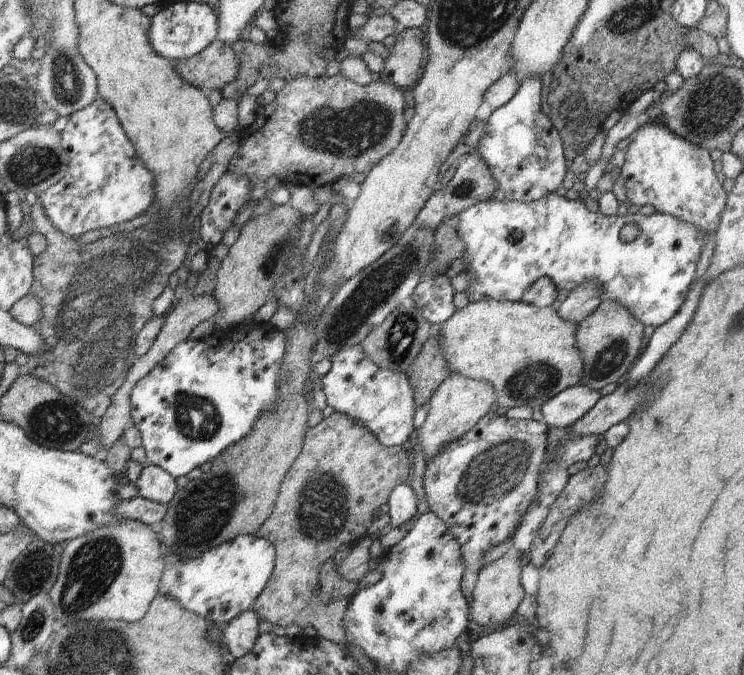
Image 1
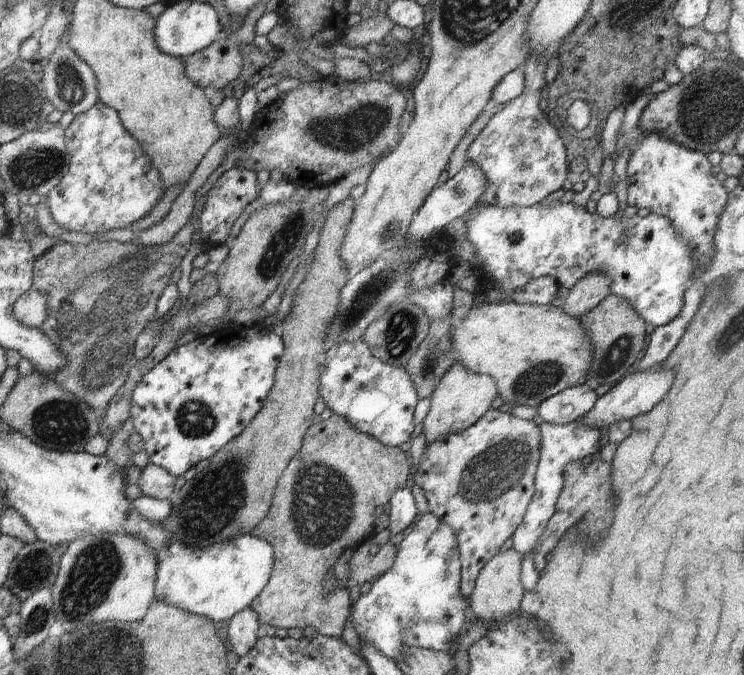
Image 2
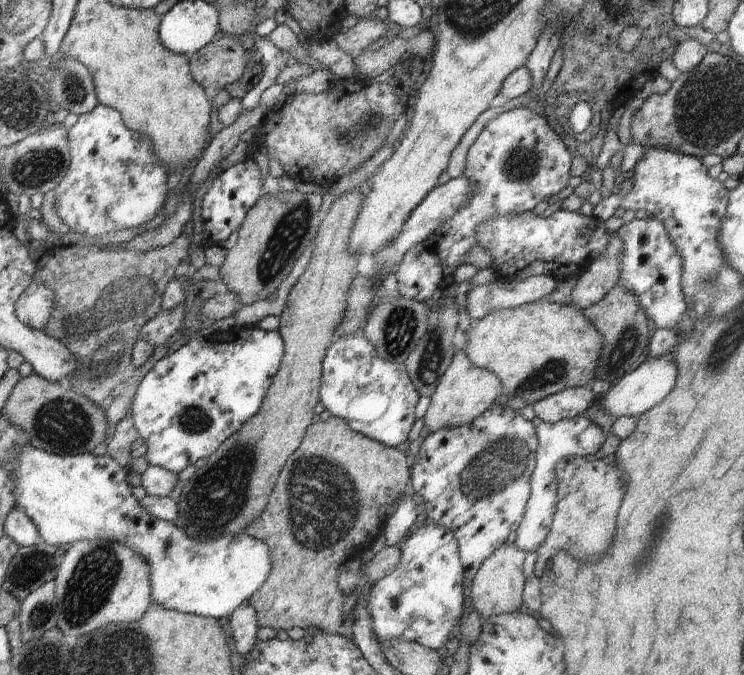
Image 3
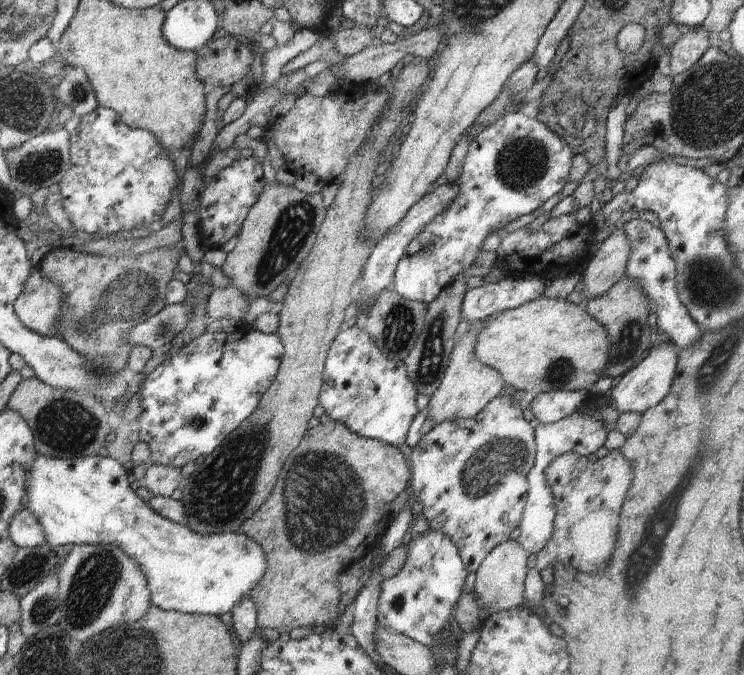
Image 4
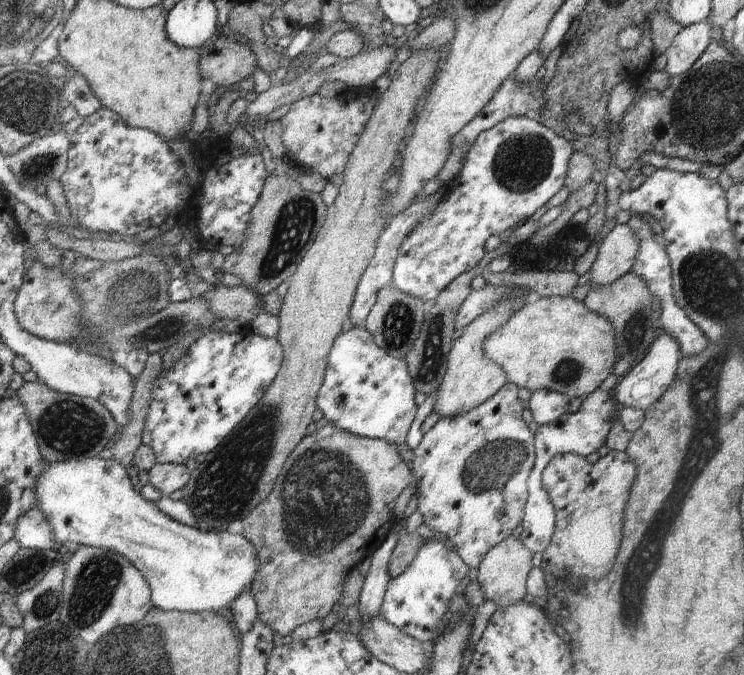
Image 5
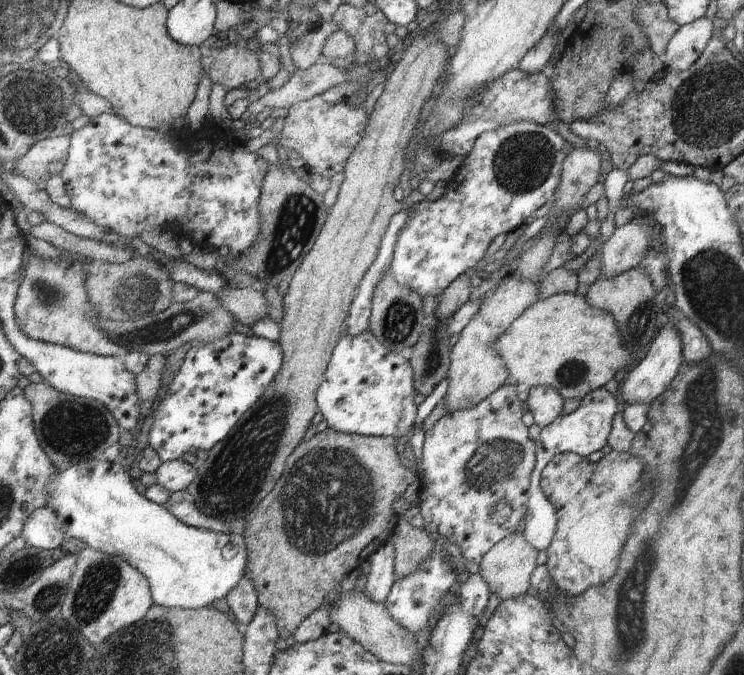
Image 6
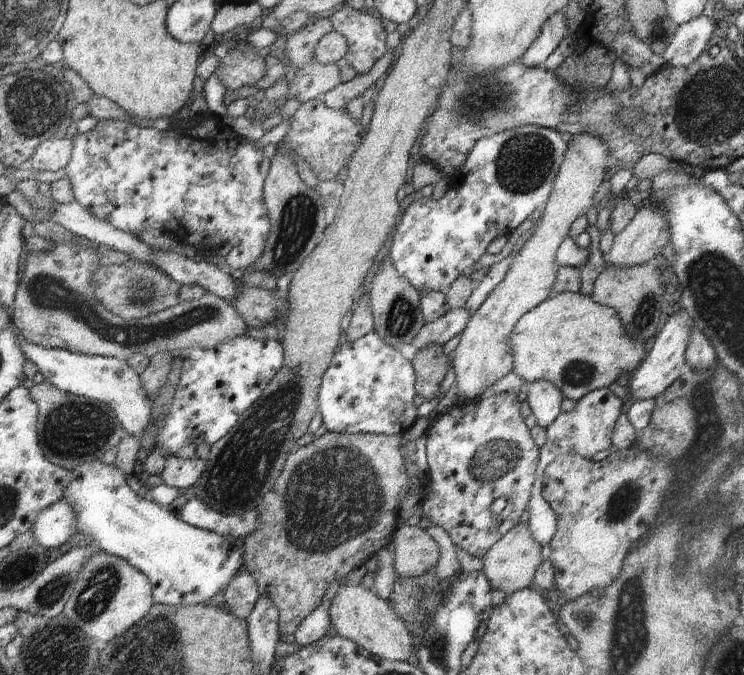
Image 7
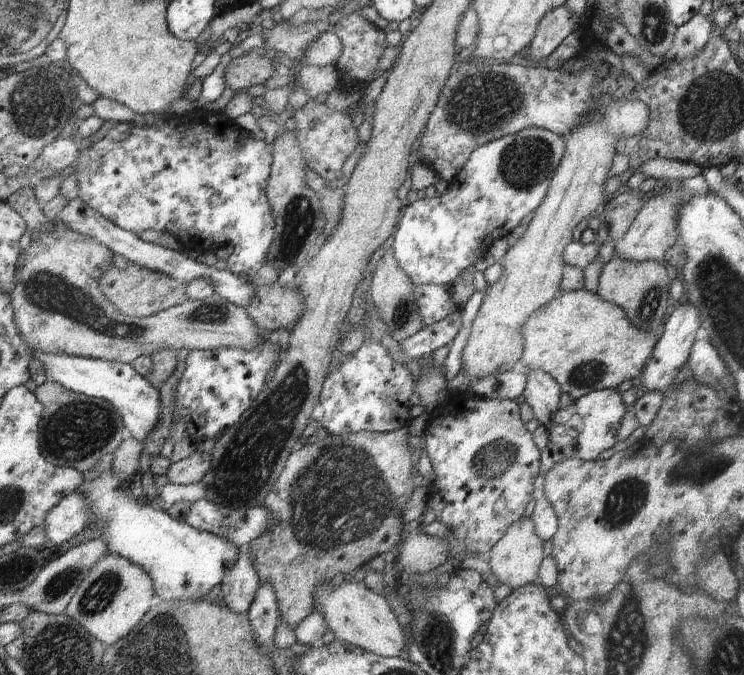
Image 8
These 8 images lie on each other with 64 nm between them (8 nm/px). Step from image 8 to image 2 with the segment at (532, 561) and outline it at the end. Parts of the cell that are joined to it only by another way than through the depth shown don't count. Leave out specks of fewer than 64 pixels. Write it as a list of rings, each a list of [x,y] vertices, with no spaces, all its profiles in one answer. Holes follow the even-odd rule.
[[[511,548],[499,552],[487,562],[480,570],[472,595],[468,599],[470,616],[482,623],[497,622],[521,613],[521,603],[526,592],[520,581],[523,558],[524,556]]]

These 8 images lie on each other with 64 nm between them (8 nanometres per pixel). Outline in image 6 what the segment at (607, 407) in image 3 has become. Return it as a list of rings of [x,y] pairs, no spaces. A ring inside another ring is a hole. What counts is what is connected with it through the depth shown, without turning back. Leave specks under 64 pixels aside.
[[[672,322],[667,323],[650,343],[646,356],[637,361],[626,373],[626,380],[620,386],[620,394],[626,404],[650,404],[655,401],[676,378],[680,366],[684,364],[682,336]]]

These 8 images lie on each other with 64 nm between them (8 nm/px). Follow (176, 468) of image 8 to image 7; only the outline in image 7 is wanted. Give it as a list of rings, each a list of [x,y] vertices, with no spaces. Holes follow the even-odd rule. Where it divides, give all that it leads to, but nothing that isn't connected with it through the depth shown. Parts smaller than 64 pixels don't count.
[[[168,456],[165,459],[161,477],[165,485],[185,490],[198,482],[202,470],[204,470],[204,460],[200,460],[196,456],[190,459]]]

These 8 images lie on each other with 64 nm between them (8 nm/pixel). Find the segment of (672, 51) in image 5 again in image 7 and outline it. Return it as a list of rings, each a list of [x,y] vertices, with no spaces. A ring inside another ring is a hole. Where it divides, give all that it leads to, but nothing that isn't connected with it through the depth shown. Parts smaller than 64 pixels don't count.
[[[706,15],[696,16],[694,20],[677,26],[663,57],[666,64],[676,67],[688,67],[702,52],[714,35],[715,19]]]

